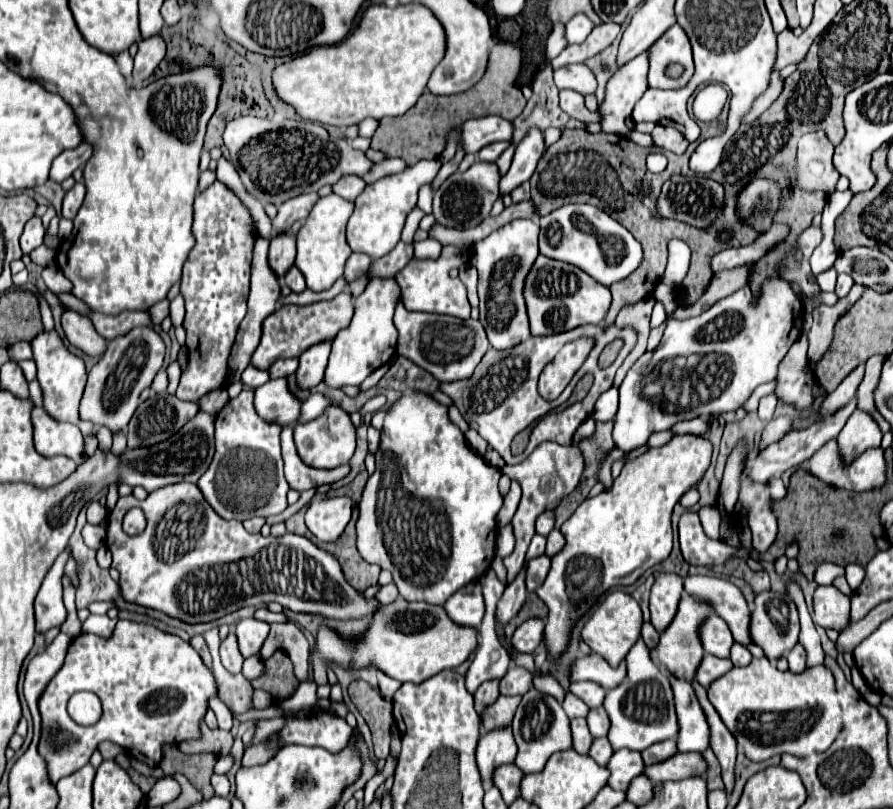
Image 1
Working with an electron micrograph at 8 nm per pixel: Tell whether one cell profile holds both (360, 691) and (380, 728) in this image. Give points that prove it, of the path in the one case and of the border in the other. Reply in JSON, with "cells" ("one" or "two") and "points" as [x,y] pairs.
{"cells":"one","points":[[374,708]]}

